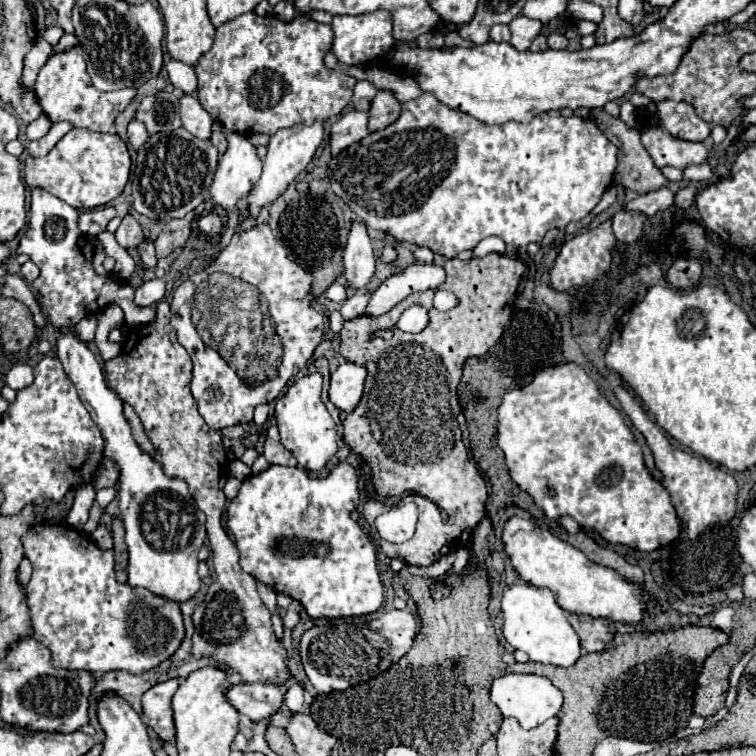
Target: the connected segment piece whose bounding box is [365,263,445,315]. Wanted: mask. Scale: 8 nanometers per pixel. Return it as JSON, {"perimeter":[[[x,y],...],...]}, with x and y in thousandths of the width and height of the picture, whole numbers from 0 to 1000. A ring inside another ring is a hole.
{"perimeter":[[[544,348],[528,361],[517,364],[491,393],[483,414],[504,417],[538,390],[565,382],[578,382],[589,372],[589,358],[575,348]]]}

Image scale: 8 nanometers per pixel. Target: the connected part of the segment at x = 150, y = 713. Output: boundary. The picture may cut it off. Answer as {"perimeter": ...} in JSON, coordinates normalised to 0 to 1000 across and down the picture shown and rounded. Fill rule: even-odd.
{"perimeter":[[[224,898],[202,906],[187,930],[189,930],[189,956],[200,962],[216,980],[231,985],[231,959],[229,959],[229,938],[226,925],[237,909],[237,898]]]}

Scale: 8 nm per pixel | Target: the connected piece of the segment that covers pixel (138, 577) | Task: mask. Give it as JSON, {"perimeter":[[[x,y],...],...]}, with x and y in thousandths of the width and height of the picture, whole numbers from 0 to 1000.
{"perimeter":[[[94,438],[75,440],[75,472],[86,493],[104,517],[104,525],[136,575],[136,602],[155,612],[155,657],[165,692],[165,718],[171,724],[171,774],[192,776],[229,795],[247,795],[263,782],[261,731],[271,716],[271,679],[255,665],[245,636],[221,631],[213,612],[192,599],[176,581],[163,549],[163,530],[139,507],[134,483],[118,459]]]}

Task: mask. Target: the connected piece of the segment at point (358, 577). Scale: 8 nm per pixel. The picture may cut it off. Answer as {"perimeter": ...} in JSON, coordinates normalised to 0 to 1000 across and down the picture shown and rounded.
{"perimeter":[[[451,610],[448,615],[443,615],[443,620],[435,623],[433,631],[425,634],[414,634],[409,631],[409,626],[403,620],[396,618],[374,618],[374,615],[358,615],[353,623],[343,626],[343,628],[332,628],[329,634],[321,636],[316,655],[303,665],[300,671],[300,697],[303,702],[311,708],[311,718],[313,726],[319,731],[319,750],[332,758],[337,766],[353,771],[356,776],[361,776],[369,784],[377,784],[388,792],[393,792],[396,798],[401,798],[403,808],[409,811],[409,816],[414,819],[425,819],[425,816],[464,816],[464,813],[485,813],[485,811],[496,811],[504,800],[507,800],[507,771],[501,766],[501,755],[499,755],[499,729],[487,706],[472,694],[472,689],[464,687],[464,676],[472,671],[475,665],[475,631],[472,623]]]}

